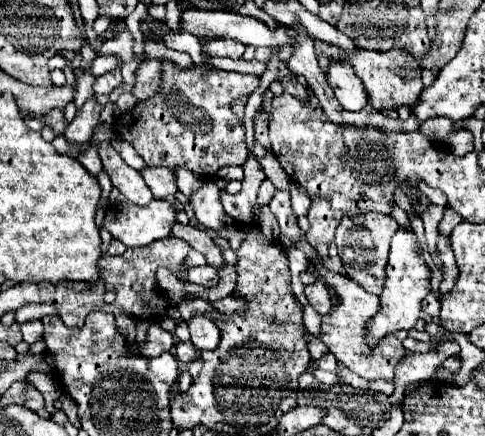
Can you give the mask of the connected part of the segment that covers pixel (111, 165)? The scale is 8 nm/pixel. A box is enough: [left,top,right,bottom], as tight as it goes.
[100,143,154,205]

